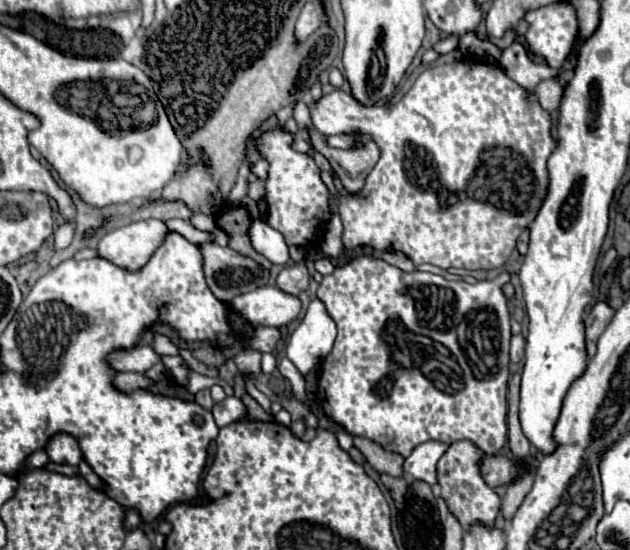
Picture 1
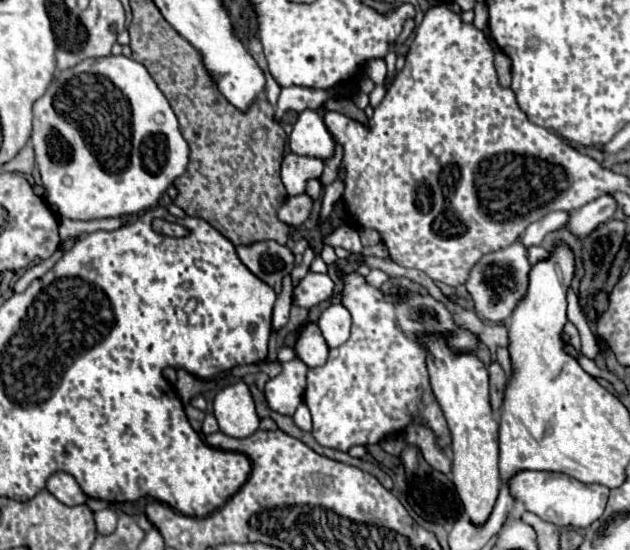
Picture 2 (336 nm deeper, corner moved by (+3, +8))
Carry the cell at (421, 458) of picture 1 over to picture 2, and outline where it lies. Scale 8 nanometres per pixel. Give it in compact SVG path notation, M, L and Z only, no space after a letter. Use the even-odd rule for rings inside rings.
M529 469L517 471L509 479L509 493L515 501L521 501L529 513L539 515L543 521L573 529L587 529L593 521L597 521L603 515L609 499L609 489L605 485L581 483L565 473L529 471Z

